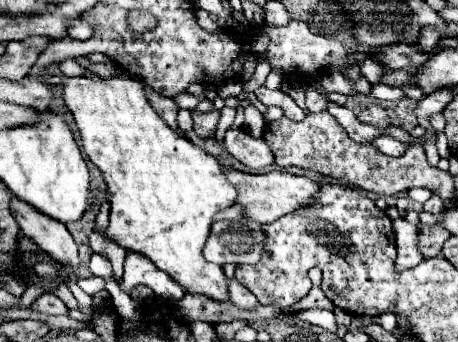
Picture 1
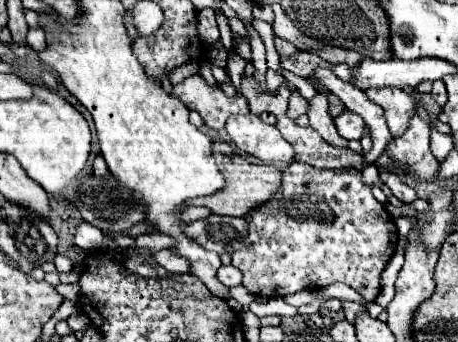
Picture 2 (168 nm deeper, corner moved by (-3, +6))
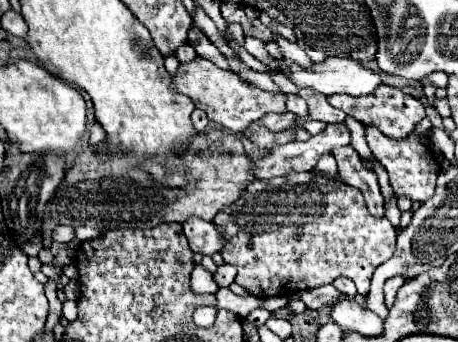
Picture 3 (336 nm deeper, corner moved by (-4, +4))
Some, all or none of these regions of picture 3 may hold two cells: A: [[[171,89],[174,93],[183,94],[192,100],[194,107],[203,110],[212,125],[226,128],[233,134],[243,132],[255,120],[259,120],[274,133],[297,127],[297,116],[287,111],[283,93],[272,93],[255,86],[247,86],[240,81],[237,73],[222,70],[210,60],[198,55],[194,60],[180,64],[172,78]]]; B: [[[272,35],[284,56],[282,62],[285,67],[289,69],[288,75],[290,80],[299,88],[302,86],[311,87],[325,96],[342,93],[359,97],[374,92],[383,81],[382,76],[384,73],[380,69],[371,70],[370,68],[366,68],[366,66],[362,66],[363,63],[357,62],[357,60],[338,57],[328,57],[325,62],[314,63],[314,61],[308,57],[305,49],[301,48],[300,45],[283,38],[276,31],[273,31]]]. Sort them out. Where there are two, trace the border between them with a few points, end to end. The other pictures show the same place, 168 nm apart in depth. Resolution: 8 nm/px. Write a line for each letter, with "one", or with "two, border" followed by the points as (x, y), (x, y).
A: two, border (287, 111), (272, 111), (265, 113), (258, 119)
B: two, border (283, 60), (286, 59), (304, 68), (310, 68), (314, 63)

